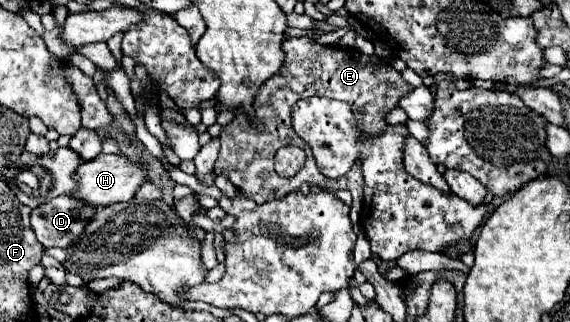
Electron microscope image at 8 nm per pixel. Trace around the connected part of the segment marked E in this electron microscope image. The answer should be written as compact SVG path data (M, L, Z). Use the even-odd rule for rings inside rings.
M288 37L282 43L282 49L286 53L286 61L274 77L270 77L254 99L254 111L256 117L248 121L242 111L236 111L236 117L222 129L222 145L220 145L220 157L216 161L216 175L224 175L234 183L238 191L244 191L244 195L256 203L266 203L272 199L284 199L288 193L298 191L302 185L308 187L320 187L326 191L350 191L352 204L350 207L350 219L355 225L359 222L362 211L362 199L364 199L364 177L362 176L362 162L357 160L352 169L340 177L340 179L328 179L320 173L316 167L316 159L312 159L312 151L308 151L308 143L304 143L294 131L292 131L292 107L296 101L314 97L316 93L324 93L328 99L340 99L346 101L352 107L352 113L356 117L358 127L366 135L380 135L386 123L386 115L396 107L398 99L408 95L414 87L408 85L402 79L402 73L398 73L386 59L380 59L376 55L364 55L350 47L338 47L338 45L320 45L312 41L310 37ZM284 145L300 145L306 151L306 165L296 173L296 177L284 179L274 171L274 153Z

